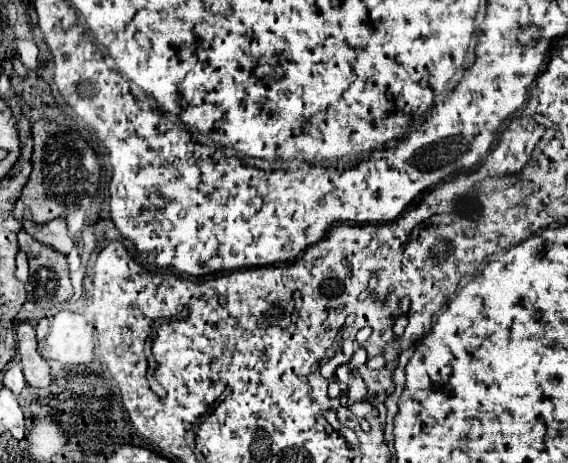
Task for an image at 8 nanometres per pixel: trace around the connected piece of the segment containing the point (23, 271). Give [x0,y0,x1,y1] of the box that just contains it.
[17,252,29,282]

